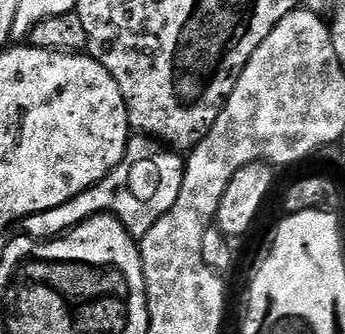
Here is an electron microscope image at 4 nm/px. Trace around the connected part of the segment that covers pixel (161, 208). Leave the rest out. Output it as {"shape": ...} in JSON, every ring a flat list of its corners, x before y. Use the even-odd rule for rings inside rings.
{"shape":[[145,135,131,136,126,145,124,159,98,185,86,189,80,195,71,197,68,203,52,207,43,213,23,217,20,225,35,239,53,239,68,229,75,229,81,221,95,217,97,213,111,213,136,239,144,238,148,231,176,203,184,183,186,163,181,152,162,144,161,141]]}

